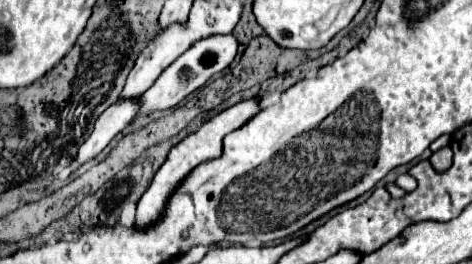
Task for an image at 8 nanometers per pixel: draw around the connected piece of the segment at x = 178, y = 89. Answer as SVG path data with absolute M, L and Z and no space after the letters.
M211 35L205 39L199 39L197 43L193 43L181 57L177 57L155 81L153 87L149 87L143 93L143 107L139 109L139 115L151 113L151 111L167 111L171 107L175 107L179 101L183 101L189 93L197 91L207 79L211 79L213 75L221 73L225 67L229 67L229 63L235 59L239 49L239 43L235 39L235 35Z

